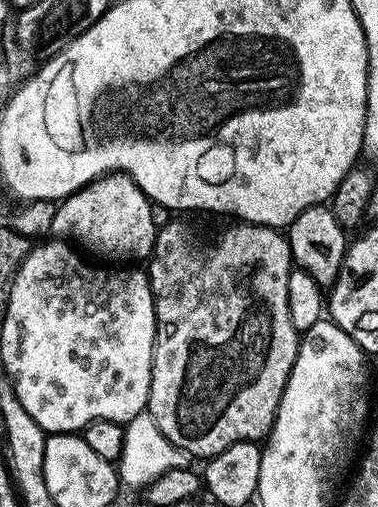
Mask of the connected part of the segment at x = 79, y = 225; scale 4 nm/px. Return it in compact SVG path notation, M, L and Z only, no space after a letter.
M105 174L56 205L51 234L78 244L84 251L92 250L103 258L147 260L151 257L157 229L151 210L151 199L128 174Z

